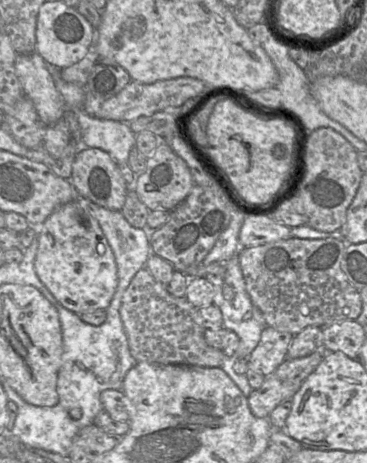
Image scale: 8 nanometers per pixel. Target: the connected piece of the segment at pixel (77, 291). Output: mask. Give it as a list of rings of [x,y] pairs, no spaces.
[[[78,198],[72,202],[66,203],[56,209],[41,226],[31,226],[35,230],[35,236],[38,239],[38,250],[34,260],[34,268],[36,274],[40,281],[47,287],[47,289],[52,293],[56,300],[66,309],[76,313],[81,314],[84,312],[91,312],[98,309],[106,310],[110,305],[114,293],[118,285],[118,269],[116,265],[116,260],[114,253],[98,223],[98,221],[92,216],[87,205],[86,200]]]

